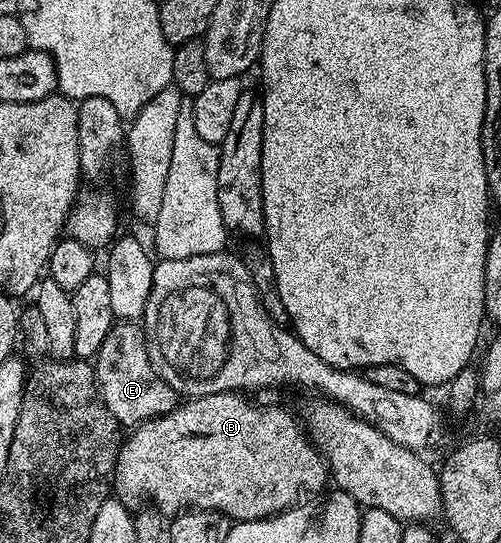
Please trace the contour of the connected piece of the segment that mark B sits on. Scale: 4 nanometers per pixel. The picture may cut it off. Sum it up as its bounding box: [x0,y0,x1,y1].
[114,392,330,522]

